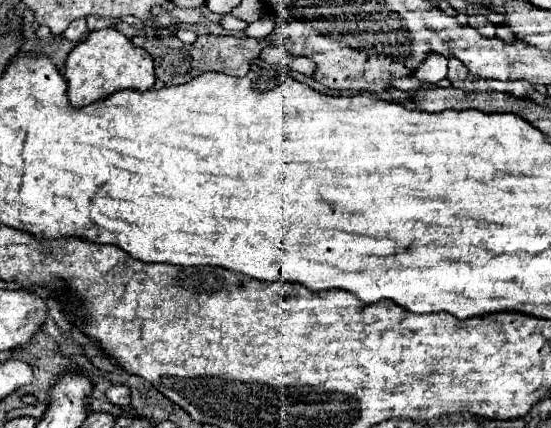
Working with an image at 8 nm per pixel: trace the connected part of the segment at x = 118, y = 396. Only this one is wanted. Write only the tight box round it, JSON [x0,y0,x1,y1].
[105,384,131,406]

